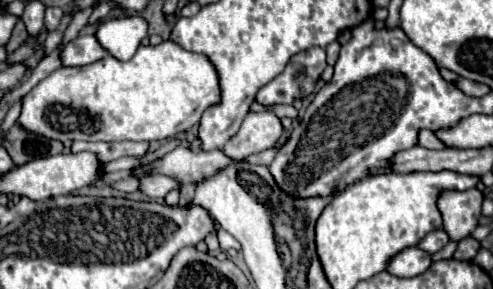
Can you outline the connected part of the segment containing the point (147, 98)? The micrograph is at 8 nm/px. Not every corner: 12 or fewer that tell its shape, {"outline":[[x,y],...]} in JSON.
{"outline":[[168,40],[58,68],[18,122],[54,140],[164,140],[220,104]]}

